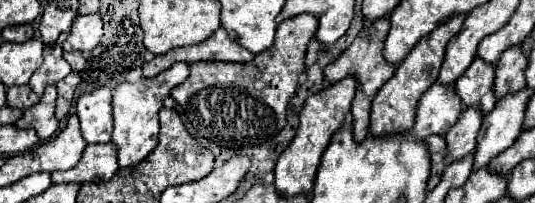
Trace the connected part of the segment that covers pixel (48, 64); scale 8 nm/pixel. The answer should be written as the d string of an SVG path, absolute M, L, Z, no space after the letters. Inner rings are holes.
M57 40L57 44L53 46L45 46L43 48L43 64L41 68L37 68L31 76L31 90L37 96L43 96L45 86L49 84L57 84L61 78L65 78L71 72L71 66L63 60L63 48L61 48L63 40Z

